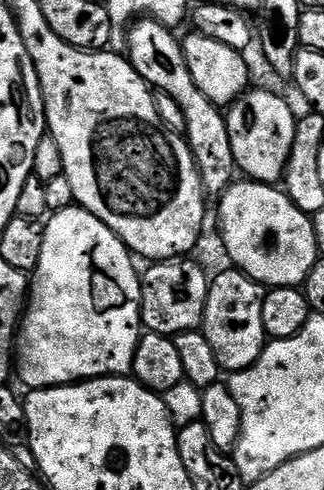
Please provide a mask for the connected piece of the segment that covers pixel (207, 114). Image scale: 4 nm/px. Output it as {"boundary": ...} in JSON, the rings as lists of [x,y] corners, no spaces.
{"boundary":[[[139,18],[128,28],[128,59],[132,67],[144,78],[151,89],[176,98],[186,119],[186,143],[190,145],[203,189],[211,197],[221,197],[222,193],[235,183],[236,169],[232,158],[232,142],[228,142],[228,130],[223,109],[213,104],[196,86],[192,70],[188,70],[182,53],[182,40],[166,28],[159,20]]]}

